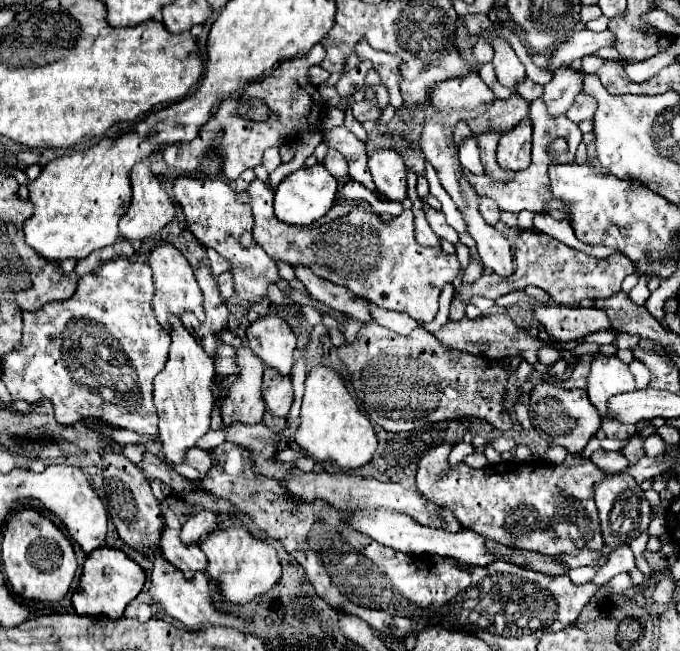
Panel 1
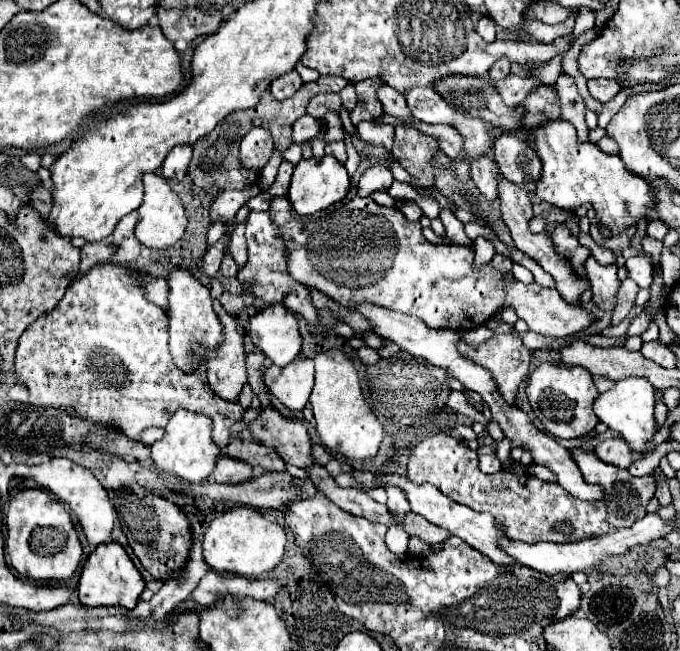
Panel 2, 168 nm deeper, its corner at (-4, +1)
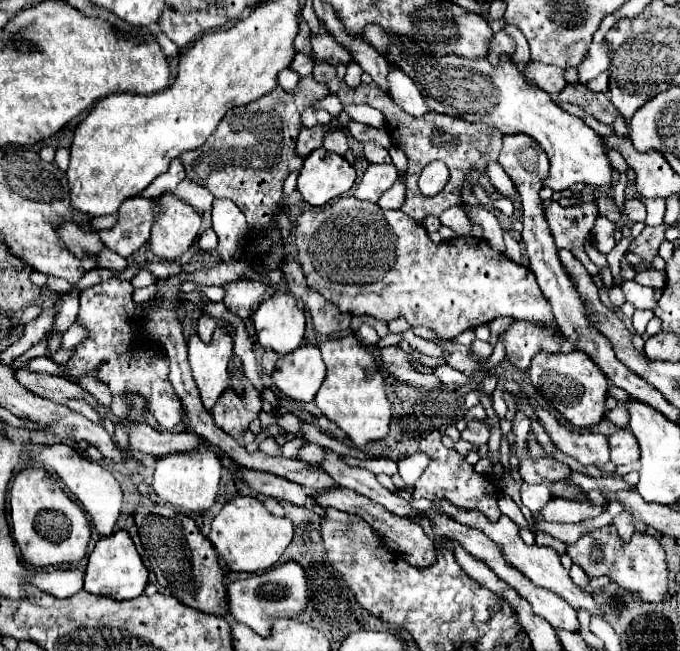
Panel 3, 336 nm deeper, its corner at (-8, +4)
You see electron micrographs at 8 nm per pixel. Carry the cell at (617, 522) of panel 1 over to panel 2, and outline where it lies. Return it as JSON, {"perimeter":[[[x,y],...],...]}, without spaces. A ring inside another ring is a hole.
{"perimeter":[[[567,448],[567,450],[571,454],[571,458],[577,462],[577,466],[581,468],[583,478],[589,484],[603,486],[605,498],[607,498],[607,508],[609,508],[609,524],[613,528],[629,528],[629,526],[633,526],[637,520],[641,520],[647,514],[645,512],[645,506],[647,506],[647,502],[655,494],[655,480],[651,476],[635,478],[627,470],[621,470],[617,466],[605,464],[603,460],[599,460],[595,456],[595,452],[583,452],[581,448]]]}

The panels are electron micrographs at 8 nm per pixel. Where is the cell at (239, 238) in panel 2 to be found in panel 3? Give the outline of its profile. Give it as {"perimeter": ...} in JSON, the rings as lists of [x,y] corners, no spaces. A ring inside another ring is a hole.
{"perimeter":[[[303,77],[293,93],[275,87],[275,91],[263,95],[255,103],[231,109],[203,147],[181,155],[187,177],[197,185],[207,187],[213,197],[233,199],[245,213],[251,233],[265,231],[281,199],[285,177],[289,171],[299,171],[303,163],[295,147],[303,127],[301,113],[327,95],[329,89],[325,83]]]}

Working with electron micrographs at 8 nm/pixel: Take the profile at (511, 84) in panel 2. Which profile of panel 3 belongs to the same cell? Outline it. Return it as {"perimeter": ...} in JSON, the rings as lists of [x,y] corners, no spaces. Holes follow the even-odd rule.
{"perimeter":[[[535,61],[527,63],[523,77],[525,77],[527,85],[539,87],[541,91],[545,91],[549,95],[557,95],[567,83],[563,79],[563,69],[551,67],[551,65],[545,65],[545,63],[535,63]]]}

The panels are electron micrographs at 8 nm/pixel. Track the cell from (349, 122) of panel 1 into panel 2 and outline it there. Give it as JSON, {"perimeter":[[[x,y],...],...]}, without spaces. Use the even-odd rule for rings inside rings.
{"perimeter":[[[347,84],[339,94],[341,94],[341,100],[343,100],[343,106],[351,112],[351,110],[355,108],[355,104],[357,104],[357,92],[355,92],[355,86],[353,86],[353,84]]]}

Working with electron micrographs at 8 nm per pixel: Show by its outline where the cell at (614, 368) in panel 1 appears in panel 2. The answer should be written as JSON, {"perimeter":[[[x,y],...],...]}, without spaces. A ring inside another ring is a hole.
{"perimeter":[[[625,378],[615,382],[615,386],[601,394],[595,404],[593,410],[599,416],[601,422],[605,422],[611,430],[619,432],[621,438],[635,450],[639,452],[639,458],[645,458],[649,452],[653,452],[657,446],[653,444],[655,434],[659,432],[659,424],[655,420],[655,398],[653,398],[655,388],[645,380],[645,378]]]}

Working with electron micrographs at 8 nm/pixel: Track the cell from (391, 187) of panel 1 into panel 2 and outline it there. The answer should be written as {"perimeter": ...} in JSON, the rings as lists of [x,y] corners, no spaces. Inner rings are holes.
{"perimeter":[[[371,166],[369,170],[365,170],[365,174],[359,178],[357,184],[357,194],[359,196],[371,196],[373,192],[387,192],[389,186],[393,182],[393,174],[387,166]]]}

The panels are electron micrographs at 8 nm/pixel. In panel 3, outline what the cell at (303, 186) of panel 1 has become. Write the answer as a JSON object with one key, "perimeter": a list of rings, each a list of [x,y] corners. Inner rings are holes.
{"perimeter":[[[315,149],[303,161],[297,191],[313,207],[321,207],[337,195],[347,193],[355,183],[353,165],[327,149]]]}

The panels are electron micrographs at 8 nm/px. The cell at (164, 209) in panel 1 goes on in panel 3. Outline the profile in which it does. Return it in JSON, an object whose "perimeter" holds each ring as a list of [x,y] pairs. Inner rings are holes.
{"perimeter":[[[173,193],[155,197],[155,207],[159,213],[151,227],[151,251],[163,261],[175,261],[195,243],[201,217],[191,205],[177,199]]]}

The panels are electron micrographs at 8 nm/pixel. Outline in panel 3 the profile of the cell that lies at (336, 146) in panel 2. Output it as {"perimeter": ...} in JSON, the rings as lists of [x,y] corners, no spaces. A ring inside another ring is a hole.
{"perimeter":[[[333,129],[325,135],[325,149],[329,149],[331,153],[339,153],[339,155],[345,155],[347,149],[349,149],[349,141],[347,141],[347,135],[345,131],[341,129]]]}

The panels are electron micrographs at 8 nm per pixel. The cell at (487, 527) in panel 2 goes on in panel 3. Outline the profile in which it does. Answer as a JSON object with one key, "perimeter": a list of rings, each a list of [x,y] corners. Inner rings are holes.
{"perimeter":[[[433,499],[433,505],[437,507],[437,511],[443,511],[445,515],[451,515],[455,521],[463,523],[465,527],[471,527],[471,529],[477,529],[477,531],[485,533],[493,543],[497,543],[497,545],[501,547],[503,559],[505,559],[513,569],[517,569],[519,573],[523,573],[533,585],[545,587],[545,589],[557,593],[561,599],[565,599],[565,601],[567,601],[571,607],[575,607],[575,609],[581,607],[581,609],[589,611],[591,615],[601,615],[601,611],[597,609],[593,597],[591,597],[587,591],[581,591],[581,589],[575,587],[575,583],[573,583],[571,577],[569,577],[569,571],[561,565],[561,559],[559,559],[557,551],[551,549],[551,547],[539,547],[539,545],[527,545],[527,543],[523,543],[523,539],[519,537],[517,525],[515,525],[509,517],[501,515],[499,521],[489,521],[481,511],[461,509],[461,507],[453,505],[453,503],[447,501],[447,499]]]}

